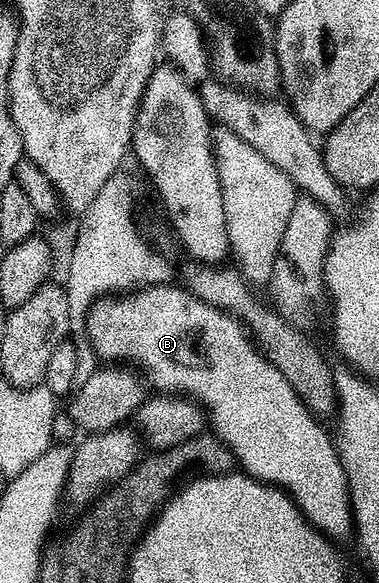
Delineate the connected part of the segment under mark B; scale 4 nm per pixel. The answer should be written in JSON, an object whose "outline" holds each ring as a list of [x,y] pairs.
{"outline":[[[165,283],[163,285],[145,285],[144,288],[129,292],[127,295],[112,295],[107,299],[101,299],[92,306],[92,310],[86,318],[86,338],[87,344],[90,346],[97,358],[104,363],[127,363],[129,366],[136,367],[140,364],[141,372],[146,378],[147,384],[152,385],[153,390],[159,391],[164,395],[183,395],[192,398],[193,401],[204,406],[207,416],[210,418],[210,429],[215,436],[221,441],[226,442],[230,447],[230,451],[236,457],[239,468],[245,473],[249,473],[252,477],[257,477],[259,481],[264,481],[268,485],[274,485],[278,489],[284,490],[285,493],[291,495],[296,504],[299,505],[304,516],[312,522],[314,528],[319,529],[325,537],[329,539],[337,539],[336,537],[344,537],[353,532],[354,522],[352,519],[352,495],[348,492],[348,480],[344,474],[344,468],[340,462],[340,455],[336,452],[336,443],[331,432],[328,433],[319,425],[317,414],[313,413],[304,405],[304,401],[294,391],[294,387],[290,387],[290,383],[286,383],[286,375],[282,375],[282,371],[278,371],[278,367],[274,367],[264,358],[263,353],[256,348],[251,336],[246,332],[245,326],[241,324],[232,314],[224,312],[223,309],[217,309],[214,305],[208,305],[201,297],[195,297],[194,294],[188,292],[187,289],[179,284]]]}

